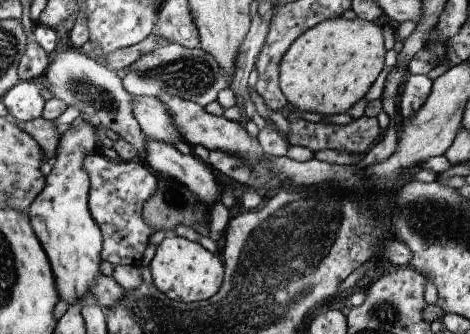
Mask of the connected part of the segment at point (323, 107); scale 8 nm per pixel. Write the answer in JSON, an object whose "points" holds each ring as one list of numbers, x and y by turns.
{"points":[[332,17,295,40,280,63,280,88,297,111,331,116,347,113,371,89,385,68,386,49,380,22]]}

